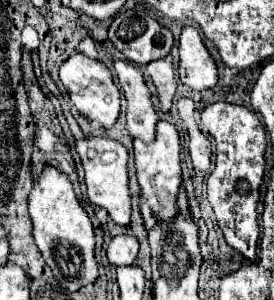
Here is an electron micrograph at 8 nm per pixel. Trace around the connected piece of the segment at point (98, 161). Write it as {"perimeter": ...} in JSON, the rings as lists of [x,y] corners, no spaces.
{"perimeter":[[[87,137],[75,141],[75,149],[81,157],[85,169],[85,183],[87,183],[87,197],[93,205],[107,209],[113,223],[121,227],[129,227],[131,223],[131,197],[129,197],[129,177],[127,177],[127,149],[109,137]]]}

